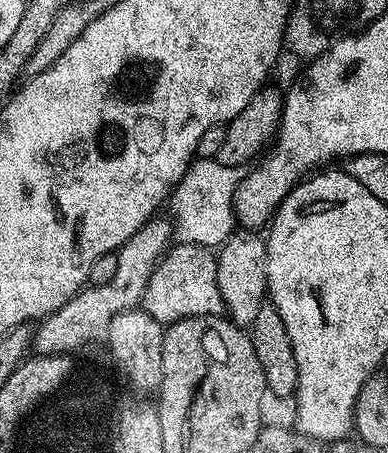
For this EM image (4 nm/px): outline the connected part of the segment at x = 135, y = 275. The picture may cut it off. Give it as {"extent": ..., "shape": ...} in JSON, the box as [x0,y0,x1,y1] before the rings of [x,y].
{"extent":[34,218,174,355],"shape":[[[168,218],[160,219],[147,220],[116,252],[118,270],[114,278],[110,278],[110,282],[85,287],[66,306],[39,321],[34,332],[34,348],[39,355],[76,354],[81,351],[79,348],[84,348],[95,340],[103,341],[110,330],[110,322],[114,322],[118,313],[137,307],[143,301],[150,274],[154,274],[157,264],[169,251],[174,240],[173,221]]]}

